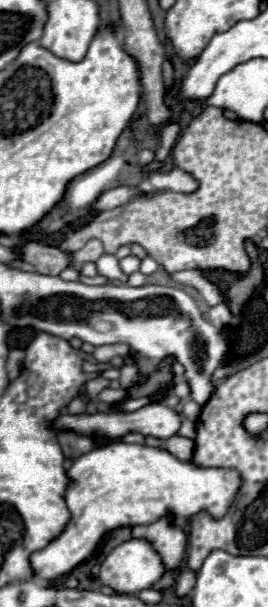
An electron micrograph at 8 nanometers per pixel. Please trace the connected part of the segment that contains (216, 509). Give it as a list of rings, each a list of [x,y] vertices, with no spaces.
[[[120,440],[76,458],[68,476],[72,478],[72,486],[66,492],[66,504],[72,512],[72,520],[52,544],[34,552],[30,558],[34,574],[46,580],[72,572],[72,568],[94,552],[102,536],[116,528],[154,524],[166,514],[184,528],[202,510],[220,520],[226,516],[242,486],[242,476],[234,468],[200,468],[192,460],[178,460],[164,448],[126,444]]]

